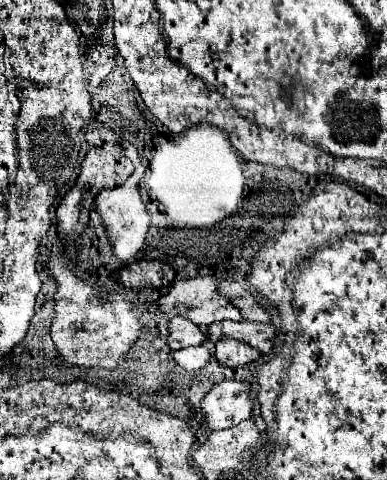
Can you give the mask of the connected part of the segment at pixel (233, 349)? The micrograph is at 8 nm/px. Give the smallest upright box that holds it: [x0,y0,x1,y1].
[214,339,262,367]

